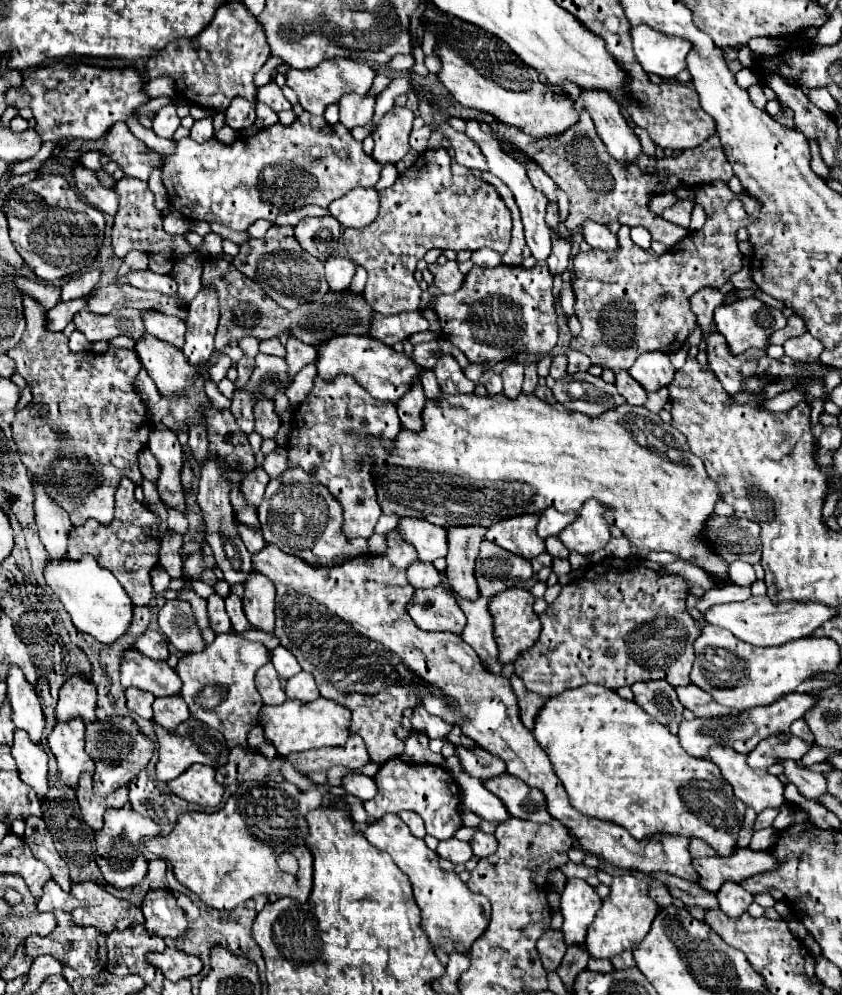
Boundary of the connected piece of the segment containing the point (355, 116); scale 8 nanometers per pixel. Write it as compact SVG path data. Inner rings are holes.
M345 94L339 102L339 122L349 130L355 126L367 126L373 116L373 104L375 98Z

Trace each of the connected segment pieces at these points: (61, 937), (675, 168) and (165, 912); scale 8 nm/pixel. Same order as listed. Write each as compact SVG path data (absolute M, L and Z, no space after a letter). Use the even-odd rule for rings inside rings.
M55 910L55 918L57 918L57 928L49 936L29 936L25 940L25 954L29 954L29 958L37 958L39 954L51 954L65 966L77 970L81 976L97 976L107 962L107 950L99 952L99 948L105 944L105 936L99 934L95 928L77 926L71 920L69 912Z
M585 108L579 111L579 120L573 124L569 130L557 136L549 138L535 138L529 134L523 134L517 128L505 126L501 122L487 122L489 130L501 140L503 146L511 146L529 160L533 160L543 172L547 172L555 184L566 192L569 198L569 215L565 221L567 230L575 230L579 224L585 220L593 220L599 224L609 224L609 222L619 222L625 226L643 226L651 232L653 240L663 242L667 248L675 246L681 238L689 234L689 230L679 228L671 222L665 222L663 218L655 216L649 212L647 202L651 196L675 190L675 188L695 188L713 180L723 180L729 182L733 176L733 168L729 160L725 158L721 150L721 142L717 134L713 134L707 142L703 142L697 148L689 148L681 152L679 156L669 156L669 158L647 158L641 156L635 164L623 166L615 162L609 156L599 154L599 158L585 158L585 146L603 146L593 120Z
M151 890L147 892L145 900L143 900L143 906L141 906L143 914L145 914L145 928L165 940L177 940L179 936L185 934L185 930L189 928L187 924L187 918L185 918L185 912L177 906L175 902L175 896L169 892L169 890Z

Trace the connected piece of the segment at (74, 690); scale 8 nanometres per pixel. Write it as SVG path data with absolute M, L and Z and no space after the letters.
M71 676L59 690L59 702L55 708L57 722L65 724L73 718L81 718L87 724L95 722L97 720L95 702L97 702L95 684L81 676Z

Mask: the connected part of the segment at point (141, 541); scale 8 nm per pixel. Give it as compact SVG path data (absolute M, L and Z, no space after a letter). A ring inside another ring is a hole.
M121 478L117 494L115 494L115 518L109 526L101 526L99 522L85 522L69 532L69 550L67 558L81 558L85 552L93 554L101 566L109 568L119 584L129 594L135 606L147 606L153 600L153 586L151 586L151 570L159 562L159 524L161 518L149 510L143 502L135 500L133 496L135 484L129 478ZM149 528L149 534L147 530Z

